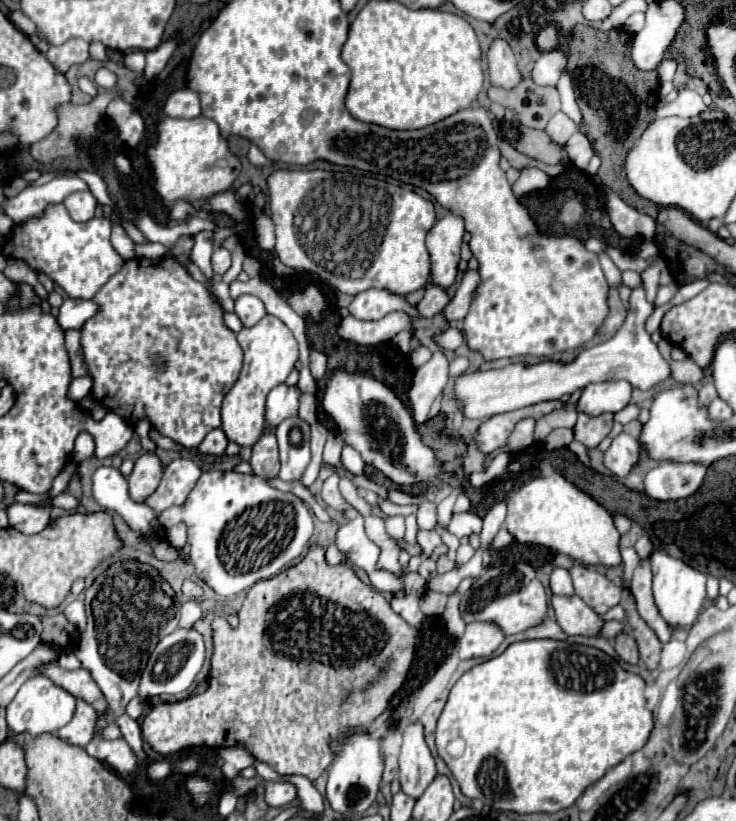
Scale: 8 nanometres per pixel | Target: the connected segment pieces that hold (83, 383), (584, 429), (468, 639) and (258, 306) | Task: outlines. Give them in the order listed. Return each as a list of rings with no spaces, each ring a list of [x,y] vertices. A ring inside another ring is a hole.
[[[79,377],[79,379],[73,379],[71,385],[69,385],[69,391],[67,391],[67,397],[75,403],[79,403],[87,393],[91,391],[91,379],[89,377]]]
[[[579,413],[579,421],[575,425],[575,439],[581,441],[587,449],[597,447],[613,427],[613,415],[611,413],[601,413],[601,415],[587,415]]]
[[[469,623],[457,653],[461,659],[473,659],[473,657],[489,657],[501,643],[505,635],[495,627],[495,623]]]
[[[241,295],[235,299],[235,313],[239,315],[243,327],[253,327],[257,321],[261,321],[267,311],[261,299],[257,299],[255,295]]]

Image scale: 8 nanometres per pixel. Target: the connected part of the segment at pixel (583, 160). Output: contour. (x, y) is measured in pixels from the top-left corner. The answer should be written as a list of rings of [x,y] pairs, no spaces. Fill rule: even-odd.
[[[577,131],[577,133],[573,133],[571,139],[567,141],[565,149],[567,149],[567,153],[569,153],[571,163],[573,163],[577,169],[587,171],[587,165],[589,165],[591,157],[593,157],[593,147],[591,147],[589,139],[587,139],[583,133]]]

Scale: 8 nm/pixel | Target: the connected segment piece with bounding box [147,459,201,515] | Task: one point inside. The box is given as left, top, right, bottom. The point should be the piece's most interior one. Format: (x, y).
(180, 477)

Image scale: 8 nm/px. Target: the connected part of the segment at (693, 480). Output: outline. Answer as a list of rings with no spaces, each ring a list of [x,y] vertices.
[[[661,463],[645,477],[645,493],[657,501],[679,501],[697,493],[705,467],[697,463]]]

